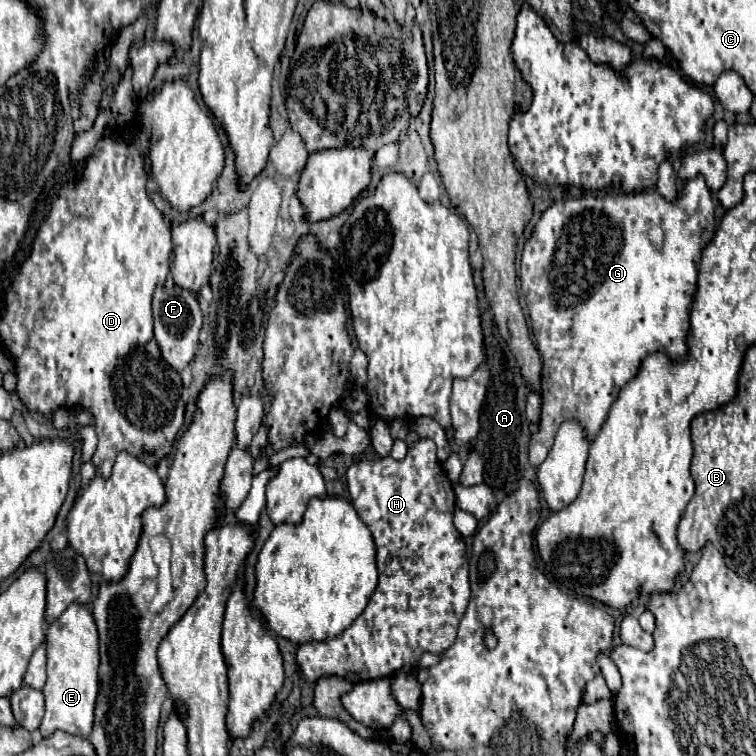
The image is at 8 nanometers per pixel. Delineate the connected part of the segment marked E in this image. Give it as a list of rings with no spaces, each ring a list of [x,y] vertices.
[[[71,604],[47,630],[45,636],[45,646],[47,646],[47,684],[43,688],[45,694],[45,716],[39,726],[43,736],[51,736],[55,730],[75,734],[81,738],[87,738],[93,726],[93,708],[95,708],[95,698],[99,692],[97,684],[97,668],[99,668],[99,636],[97,636],[97,626],[93,620],[93,614],[87,610],[83,604]]]

